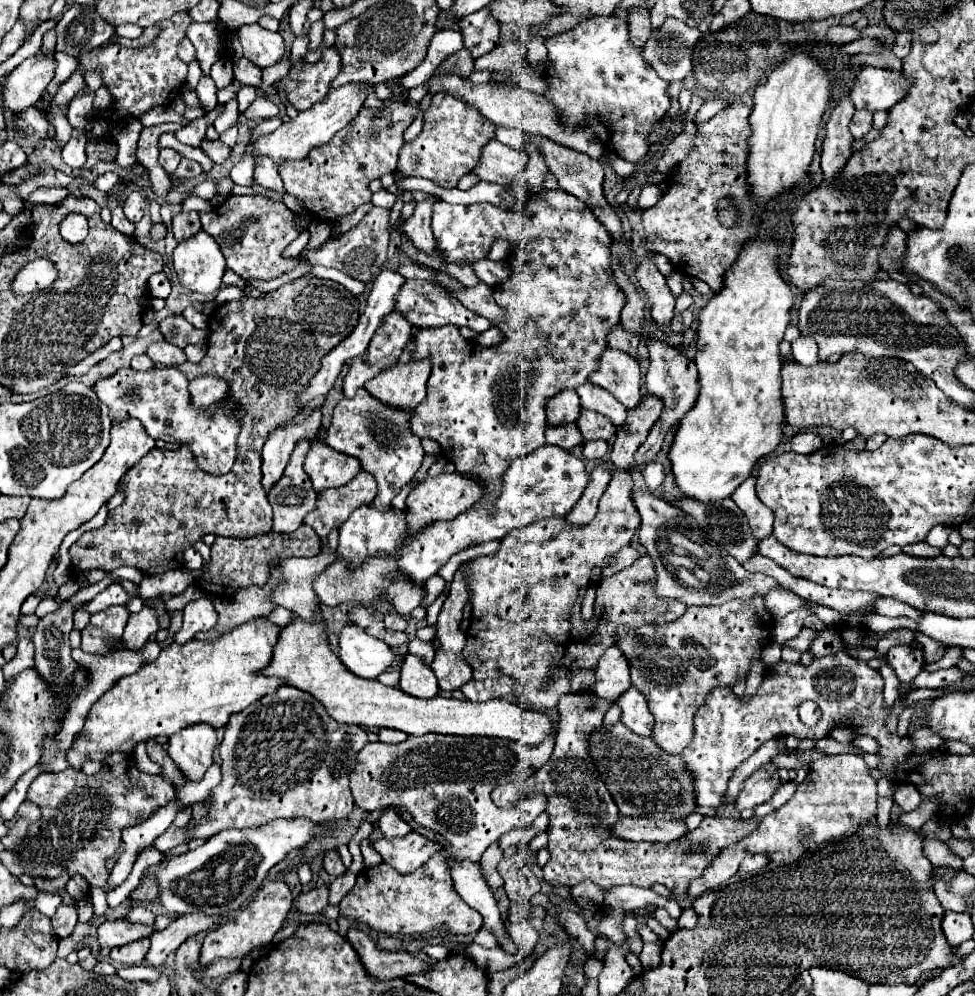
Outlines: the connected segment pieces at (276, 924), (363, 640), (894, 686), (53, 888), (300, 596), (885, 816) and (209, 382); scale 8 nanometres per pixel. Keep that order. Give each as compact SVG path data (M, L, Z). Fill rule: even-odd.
M268 881L262 885L262 889L258 891L258 895L254 897L254 901L242 909L234 919L222 923L218 929L210 931L202 943L202 951L200 951L200 963L204 967L212 965L216 959L238 959L238 957L246 957L252 949L268 945L272 941L272 937L276 935L276 931L282 927L286 915L292 909L292 893L288 889L286 883L282 881Z
M348 625L340 633L340 661L362 679L376 679L392 665L400 665L392 647L366 635L358 625Z
M876 655L876 657L880 657L880 659L882 659L880 675L884 677L884 699L886 699L886 703L888 703L888 705L892 705L892 703L900 697L900 693L898 693L900 681L898 681L896 673L892 671L892 667L888 665L888 659L886 659L886 657L882 657L882 655Z
M60 875L58 879L36 879L36 889L42 893L50 893L50 895L58 895L60 889L64 889L68 883L68 875Z
M326 543L322 545L322 553L316 557L300 559L300 557L290 557L282 559L282 575L288 579L284 587L278 587L274 591L272 599L278 607L286 607L300 615L302 621L310 619L314 621L318 617L316 609L316 593L312 591L312 579L316 573L324 571L330 563L338 559L338 551L330 551Z
M878 797L878 825L880 825L880 827L886 827L886 825L890 823L890 811L892 811L892 805L894 805L892 799Z
M202 375L190 381L190 395L196 407L208 407L230 393L228 383L218 375Z

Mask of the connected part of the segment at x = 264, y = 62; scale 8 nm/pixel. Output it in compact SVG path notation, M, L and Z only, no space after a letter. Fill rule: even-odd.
M258 23L242 25L238 29L238 37L244 49L244 57L250 59L258 67L276 65L282 59L282 55L286 53L282 35L266 31Z

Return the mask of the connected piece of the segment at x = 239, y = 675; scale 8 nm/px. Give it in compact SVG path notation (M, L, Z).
M258 617L226 631L216 641L192 639L184 645L172 643L162 649L156 661L142 665L134 675L122 677L94 703L84 725L84 735L68 751L70 767L80 769L86 759L100 761L112 751L128 751L140 741L162 733L174 735L196 723L208 723L214 729L224 727L230 715L288 685L284 679L262 677L262 671L272 659L278 635L278 625Z

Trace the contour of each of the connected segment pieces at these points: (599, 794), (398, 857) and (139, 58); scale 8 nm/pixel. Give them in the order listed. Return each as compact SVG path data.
M568 693L558 703L558 735L550 759L526 781L508 783L492 791L492 799L498 807L514 807L528 793L538 791L548 799L546 813L550 815L548 825L548 849L550 861L544 865L544 879L562 885L576 885L590 879L602 889L616 885L652 887L654 883L666 885L676 895L688 891L690 879L702 875L702 871L716 859L716 855L728 845L750 835L760 821L756 819L726 819L726 817L704 817L698 829L686 833L674 843L634 843L612 835L612 827L618 823L620 811L612 801L606 785L598 779L594 763L586 751L586 739L594 727L602 725L604 713L612 703L596 699L596 695L574 695Z
M412 831L404 837L380 837L378 841L370 843L384 859L384 863L392 865L394 869L402 871L402 873L410 873L416 871L422 863L426 863L426 859L430 855L434 855L434 851L438 851L442 845L436 841L430 841L428 837Z
M176 13L170 19L162 19L158 23L160 33L158 37L144 47L138 49L128 49L122 45L104 45L96 47L88 53L82 53L78 57L80 61L80 71L82 75L88 71L98 71L102 75L104 87L108 87L114 107L110 113L110 121L120 121L124 117L142 117L150 109L162 105L170 107L174 99L180 95L184 83L186 83L186 73L188 65L178 59L178 45L186 37L186 29L192 23L188 13Z

